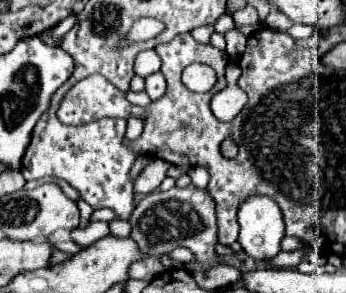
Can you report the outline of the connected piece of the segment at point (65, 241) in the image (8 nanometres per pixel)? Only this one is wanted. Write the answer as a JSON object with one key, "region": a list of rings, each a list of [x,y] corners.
{"region":[[[65,229],[56,230],[52,235],[50,235],[48,241],[55,249],[64,251],[71,256],[83,249],[72,241],[71,232]]]}

